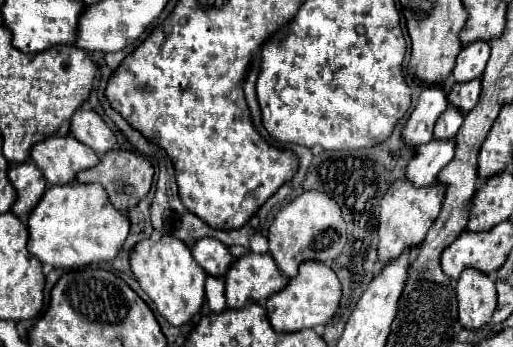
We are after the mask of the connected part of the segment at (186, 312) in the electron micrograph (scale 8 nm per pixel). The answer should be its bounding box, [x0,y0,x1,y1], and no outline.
[129,235,207,325]

